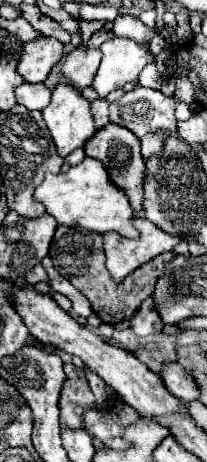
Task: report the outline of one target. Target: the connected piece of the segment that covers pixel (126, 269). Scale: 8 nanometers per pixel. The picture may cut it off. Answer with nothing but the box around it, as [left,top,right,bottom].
[103,217,179,283]

